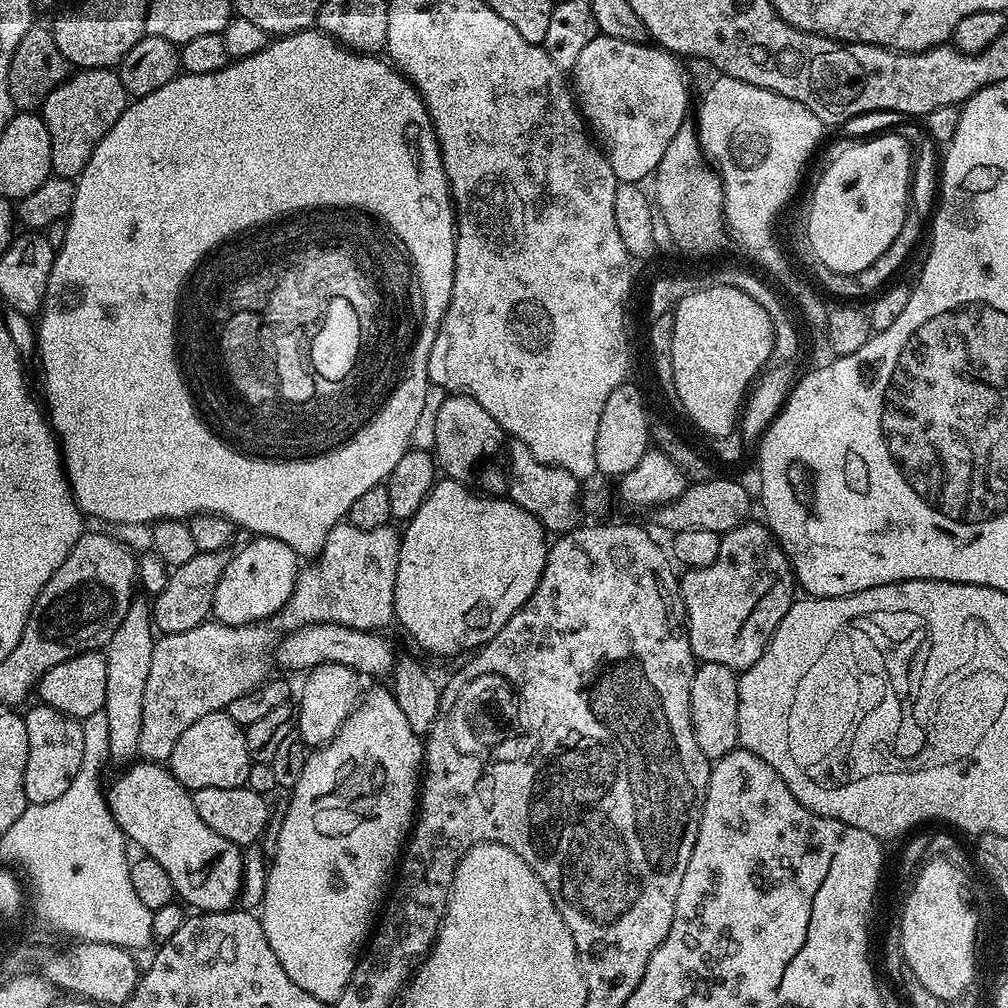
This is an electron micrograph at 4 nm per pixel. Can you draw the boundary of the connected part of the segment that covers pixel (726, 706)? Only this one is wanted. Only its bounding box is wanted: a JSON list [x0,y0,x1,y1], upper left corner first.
[690,663,739,762]

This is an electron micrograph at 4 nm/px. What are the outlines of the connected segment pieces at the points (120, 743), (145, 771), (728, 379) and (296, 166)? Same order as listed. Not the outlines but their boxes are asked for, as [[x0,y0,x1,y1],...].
[[104,599,156,762],[106,762,244,912],[672,286,772,438],[36,30,456,558]]

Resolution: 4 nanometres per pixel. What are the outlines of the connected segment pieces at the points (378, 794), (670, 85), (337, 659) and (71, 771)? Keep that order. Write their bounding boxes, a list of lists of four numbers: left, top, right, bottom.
[[258,687,425,1006],[570,34,688,183],[274,624,398,677],[23,702,84,804]]

